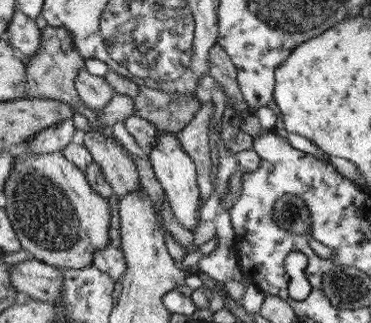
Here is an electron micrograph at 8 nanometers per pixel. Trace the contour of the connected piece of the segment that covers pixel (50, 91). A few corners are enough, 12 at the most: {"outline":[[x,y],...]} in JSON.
{"outline":[[46,26],[27,56],[25,97],[65,102],[97,126],[73,86],[84,66],[64,28]]}

